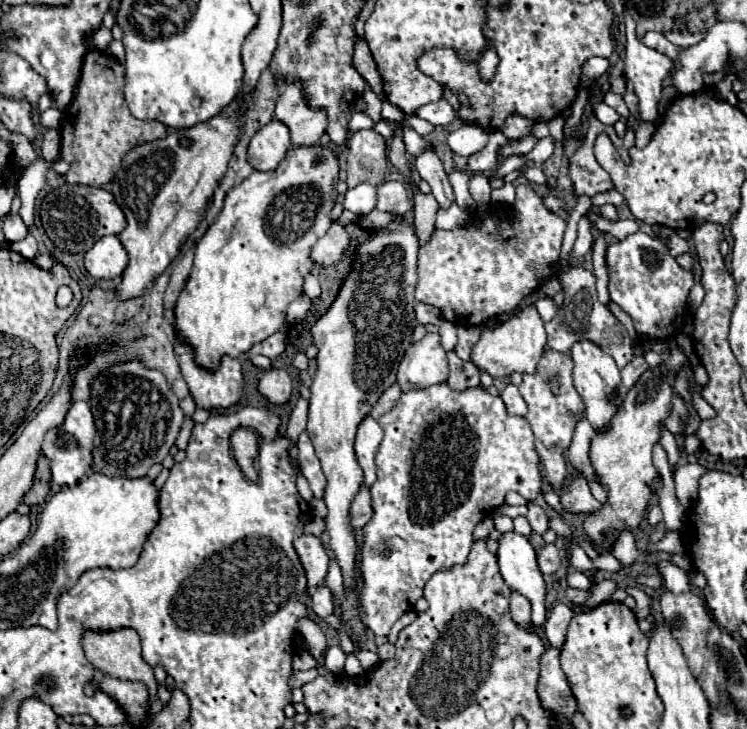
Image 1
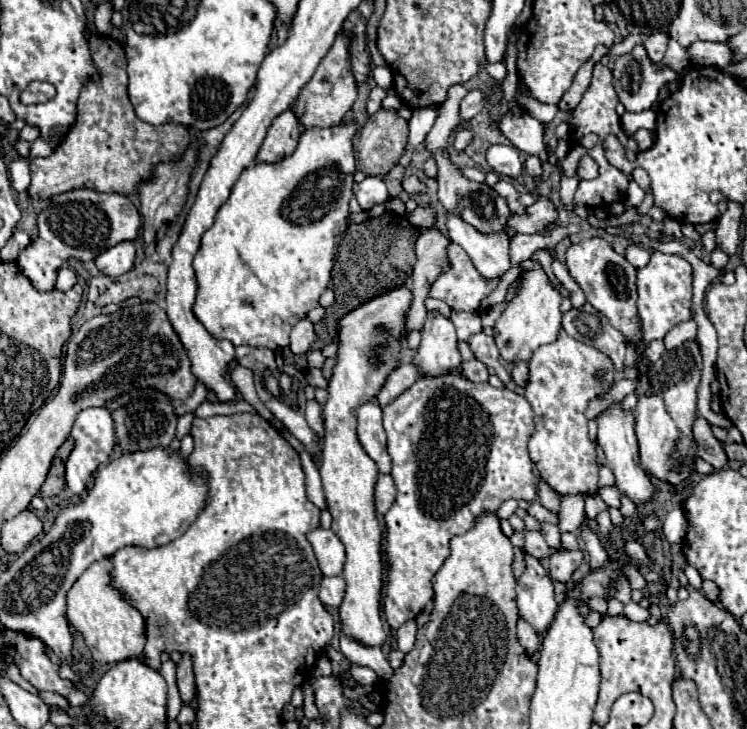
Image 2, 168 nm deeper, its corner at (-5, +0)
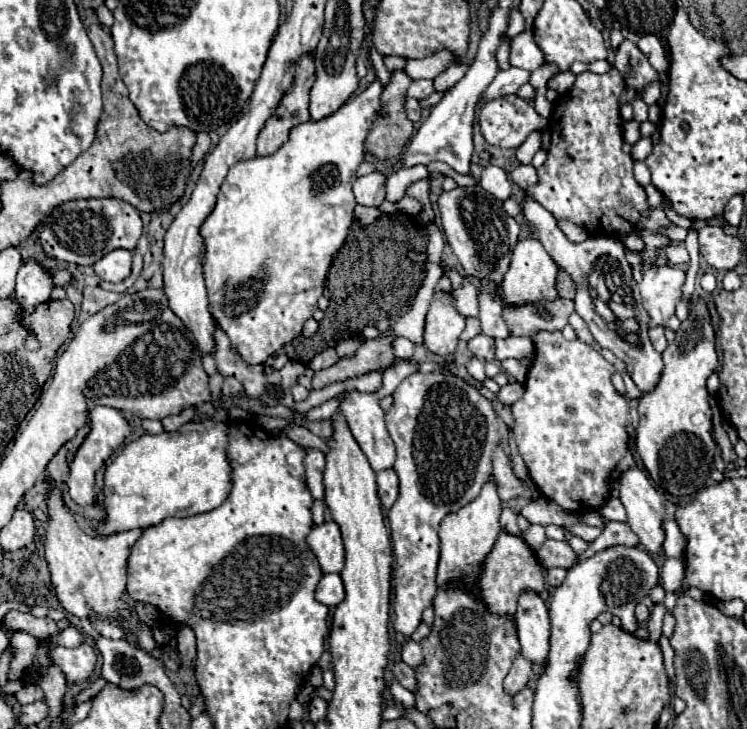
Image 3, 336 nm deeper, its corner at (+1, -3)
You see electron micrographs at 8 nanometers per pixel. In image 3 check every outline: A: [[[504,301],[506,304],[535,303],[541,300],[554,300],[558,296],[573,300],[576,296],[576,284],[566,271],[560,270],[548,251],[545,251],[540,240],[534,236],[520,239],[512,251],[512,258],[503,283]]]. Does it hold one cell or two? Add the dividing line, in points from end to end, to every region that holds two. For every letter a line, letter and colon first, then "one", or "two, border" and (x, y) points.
A: two, border (561, 270), (556, 274), (554, 283), (558, 295)

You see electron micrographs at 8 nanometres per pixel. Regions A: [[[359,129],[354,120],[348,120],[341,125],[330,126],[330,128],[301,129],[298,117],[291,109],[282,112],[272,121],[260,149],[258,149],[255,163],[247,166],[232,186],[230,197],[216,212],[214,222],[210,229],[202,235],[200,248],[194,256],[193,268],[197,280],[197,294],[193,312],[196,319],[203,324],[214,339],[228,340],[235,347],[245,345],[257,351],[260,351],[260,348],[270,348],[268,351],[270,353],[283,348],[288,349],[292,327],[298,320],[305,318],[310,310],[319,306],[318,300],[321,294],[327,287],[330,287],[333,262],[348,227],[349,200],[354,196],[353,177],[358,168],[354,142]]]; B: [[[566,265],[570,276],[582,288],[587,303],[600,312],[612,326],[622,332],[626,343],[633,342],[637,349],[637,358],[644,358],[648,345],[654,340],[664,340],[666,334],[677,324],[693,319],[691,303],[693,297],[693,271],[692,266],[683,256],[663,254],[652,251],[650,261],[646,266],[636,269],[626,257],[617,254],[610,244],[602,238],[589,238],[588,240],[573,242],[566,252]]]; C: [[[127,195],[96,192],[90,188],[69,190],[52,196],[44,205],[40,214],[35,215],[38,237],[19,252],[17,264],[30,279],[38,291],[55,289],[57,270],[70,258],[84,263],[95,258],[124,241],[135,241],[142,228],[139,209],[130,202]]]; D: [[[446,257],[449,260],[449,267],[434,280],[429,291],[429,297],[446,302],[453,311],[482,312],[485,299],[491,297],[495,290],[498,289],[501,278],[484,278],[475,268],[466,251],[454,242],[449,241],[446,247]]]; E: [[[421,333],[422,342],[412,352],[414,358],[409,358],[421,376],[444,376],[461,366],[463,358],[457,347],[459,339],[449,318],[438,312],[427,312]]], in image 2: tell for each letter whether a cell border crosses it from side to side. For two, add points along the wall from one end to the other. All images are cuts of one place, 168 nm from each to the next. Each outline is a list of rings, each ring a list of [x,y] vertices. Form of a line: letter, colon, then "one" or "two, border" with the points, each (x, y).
A: two, border (303, 129), (296, 147), (289, 155), (274, 162), (255, 161)
B: two, border (637, 269), (634, 281), (636, 292), (635, 308), (640, 324), (641, 341), (636, 348)
C: one
D: one
E: one

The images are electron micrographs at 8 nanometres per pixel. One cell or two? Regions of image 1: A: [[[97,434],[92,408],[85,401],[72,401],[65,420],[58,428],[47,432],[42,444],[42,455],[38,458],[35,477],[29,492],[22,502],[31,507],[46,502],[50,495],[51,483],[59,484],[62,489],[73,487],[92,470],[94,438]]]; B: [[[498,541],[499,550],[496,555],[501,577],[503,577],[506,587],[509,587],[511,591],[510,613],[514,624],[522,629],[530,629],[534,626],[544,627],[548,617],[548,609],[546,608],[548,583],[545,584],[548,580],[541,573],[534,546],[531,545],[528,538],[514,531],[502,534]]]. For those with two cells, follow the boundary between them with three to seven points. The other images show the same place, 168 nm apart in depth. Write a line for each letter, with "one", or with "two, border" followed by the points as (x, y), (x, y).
A: two, border (42, 455), (44, 454), (50, 460), (52, 481)
B: two, border (511, 591), (516, 591), (529, 603), (532, 626)

